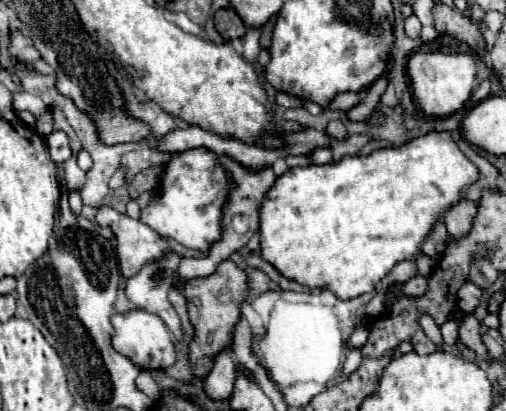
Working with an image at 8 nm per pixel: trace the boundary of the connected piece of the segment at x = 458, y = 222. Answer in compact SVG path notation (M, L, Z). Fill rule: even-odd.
M460 199L458 203L454 203L444 213L444 223L448 227L450 239L458 239L458 237L466 235L466 231L470 231L470 227L472 227L474 215L476 215L476 203L474 201Z

